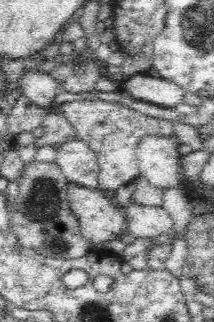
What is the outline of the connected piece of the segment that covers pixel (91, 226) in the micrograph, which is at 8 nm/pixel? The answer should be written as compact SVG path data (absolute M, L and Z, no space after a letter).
M69 183L67 196L71 210L79 216L82 234L93 250L103 251L103 245L126 234L125 212L111 195Z

